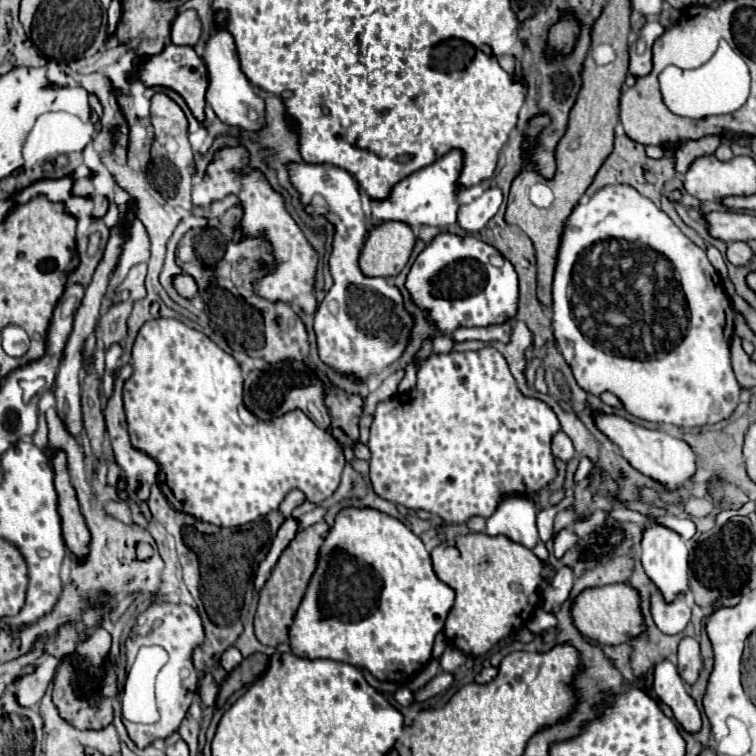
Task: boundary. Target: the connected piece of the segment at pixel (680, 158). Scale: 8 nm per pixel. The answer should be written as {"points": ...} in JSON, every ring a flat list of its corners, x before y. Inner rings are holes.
{"points":[[698,139,698,141,686,141,676,149,676,171,686,173,690,165,702,157,702,155,712,155,718,147,718,139],[714,141,714,145,710,143]]}

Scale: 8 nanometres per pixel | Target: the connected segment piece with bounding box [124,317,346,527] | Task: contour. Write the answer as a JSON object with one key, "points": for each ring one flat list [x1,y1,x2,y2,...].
{"points":[[152,319,144,323,134,341,132,367,134,373,124,383,130,441,138,451,158,463,168,487,164,495,174,509,218,527,238,527,276,511,284,495,292,489,300,489,316,505,338,489,346,463,340,443,328,431,318,429,302,411,290,411,282,419,258,421,246,427,238,417,244,385,240,365,204,333,178,319]]}

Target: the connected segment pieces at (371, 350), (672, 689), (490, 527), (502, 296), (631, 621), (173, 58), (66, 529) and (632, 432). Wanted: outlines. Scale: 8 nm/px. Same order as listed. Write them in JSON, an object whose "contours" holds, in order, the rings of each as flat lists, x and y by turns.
{"contours":[[[288,163,290,183,298,191,300,203,308,215,322,215,334,225,332,239,332,277,334,285,318,305,314,315,314,331,318,339,320,359,338,373,368,377,370,373,390,367,404,351,412,327,400,291,384,277,364,277,358,269,358,253,368,231,360,203,358,187,352,175,332,165]],[[668,659,660,661,654,667,654,683,652,683,654,693,664,701,672,713,674,719,690,733,696,733,702,725,700,721,700,711,696,707,696,701,690,697,690,693,684,687,682,677,678,675,678,669,674,663]],[[510,495,502,507,486,521,488,535,506,535,508,539,522,543,528,549,538,545,538,529,536,529,536,509,530,499,522,499,520,495]],[[438,233,412,263,410,273,406,277,406,289,410,293,412,303,428,313,428,321,432,321,438,333,450,333,458,327,502,325,508,319,514,319,518,313,518,277,512,263,502,259,502,255,498,255,492,245,472,235,460,237,454,233]],[[624,583,584,589,572,601,570,617,572,617,572,623,576,625,576,629,584,637,590,637,590,639,594,639,602,645,626,643,630,637,636,637,644,629,642,615,640,615,640,605,638,605,638,593]],[[170,43,170,45,164,47,164,51,160,55,134,59,134,67,136,67,136,75,130,77,130,81,142,81,148,87,160,85,160,87,174,89,176,93,180,93,184,97,184,101,188,103,190,111,200,121,200,125,204,125,204,119,206,119,204,109,206,109,206,91,208,91,208,71,206,71,206,65,204,65,202,57,192,47,176,47,176,45]],[[58,451,52,459,54,469,56,469,56,491,58,491,58,511,62,515,62,533,64,533,64,543,72,555,78,559,88,557,88,545,90,545,90,531,86,527,84,515,78,505,78,497,74,487,70,485,68,471,66,471,66,455]],[[602,411,594,413,594,423,598,427,600,433,604,433,622,453,622,457,640,473,660,481,666,489,674,489,680,483,684,483,686,479,692,479,694,469,696,469,696,461,694,461,694,453,692,449,676,437,670,437,664,431,656,431,656,429,646,429,640,427,636,423,630,423,618,415,606,415]]]}

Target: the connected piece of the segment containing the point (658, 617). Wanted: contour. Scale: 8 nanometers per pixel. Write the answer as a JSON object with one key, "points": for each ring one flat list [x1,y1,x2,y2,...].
{"points":[[656,587,650,593,650,613,656,627,666,635,682,633,692,617,692,609,688,605,686,595,676,595,674,601,666,603,664,595]]}

